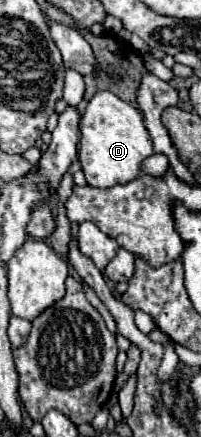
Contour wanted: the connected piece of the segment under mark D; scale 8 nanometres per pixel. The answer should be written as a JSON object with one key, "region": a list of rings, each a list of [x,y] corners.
{"region":[[[98,91],[80,121],[80,147],[78,159],[86,175],[86,183],[106,189],[116,183],[130,183],[140,175],[140,165],[154,153],[150,133],[144,127],[140,113],[110,91]]]}

